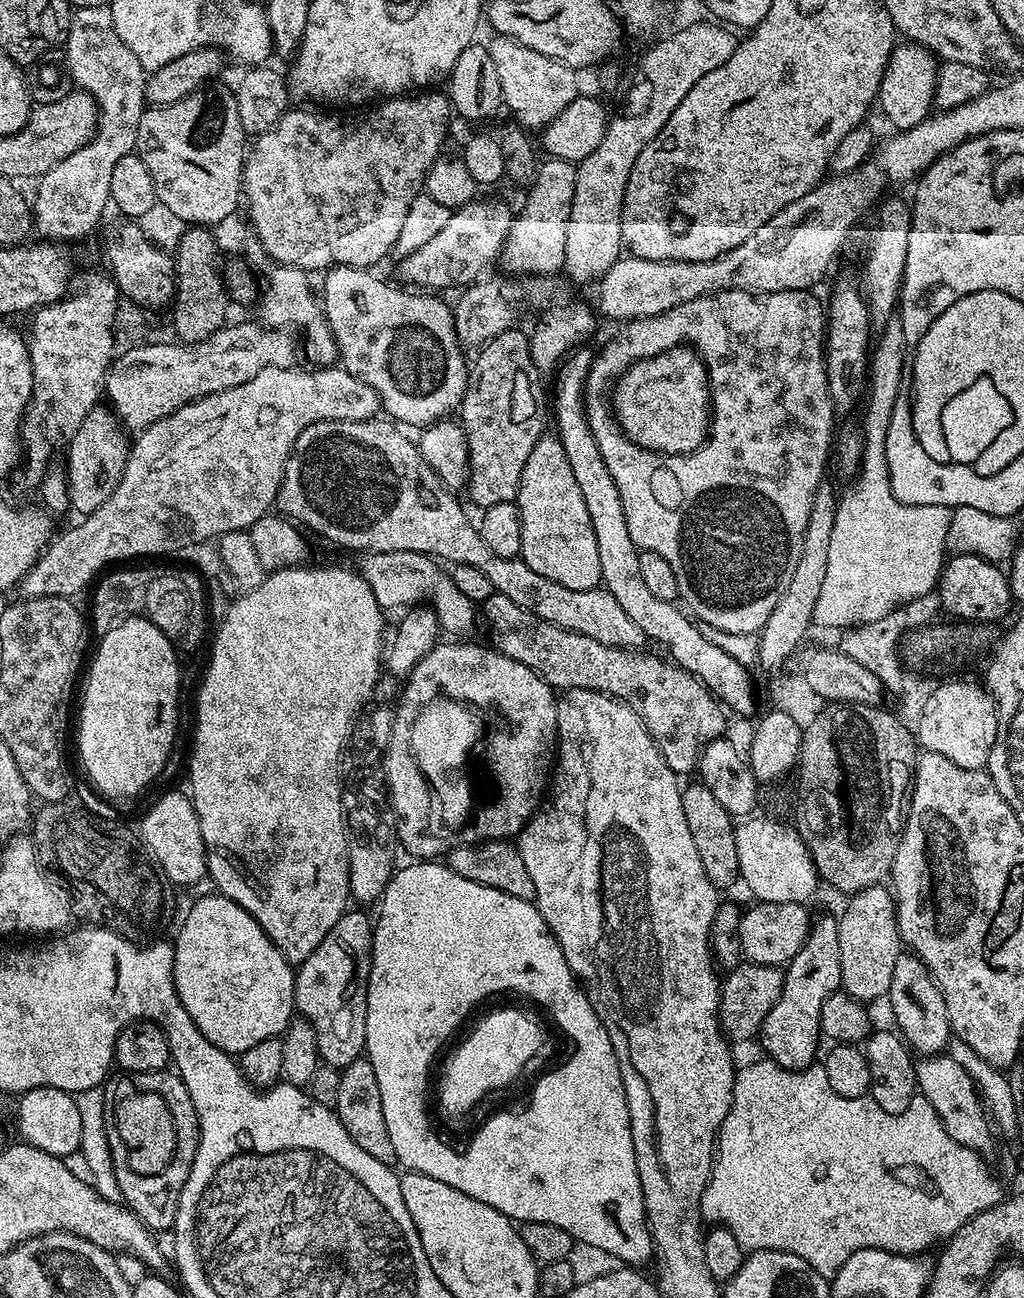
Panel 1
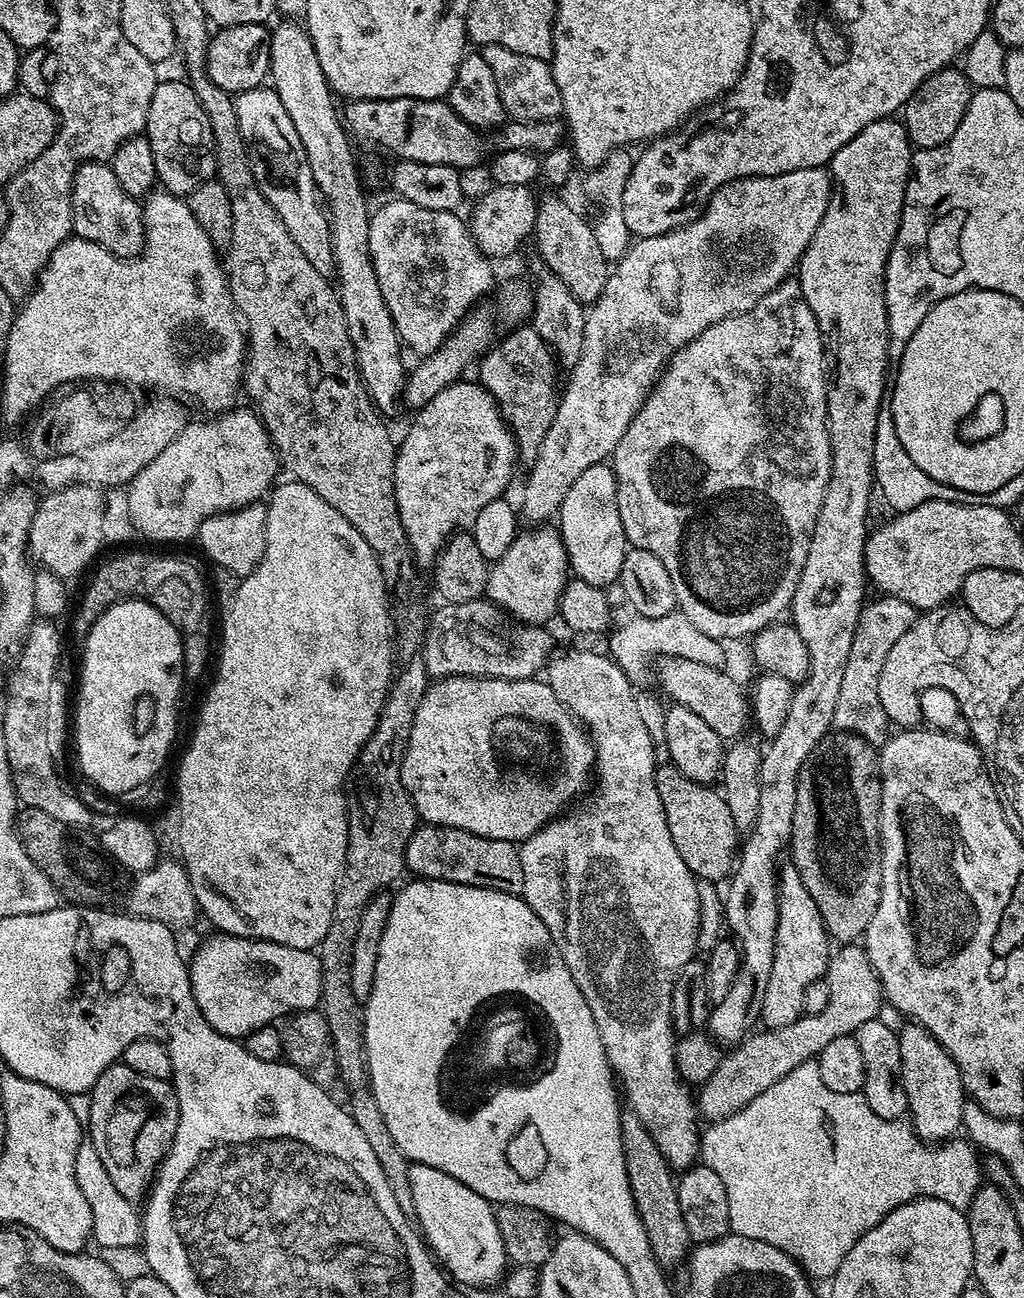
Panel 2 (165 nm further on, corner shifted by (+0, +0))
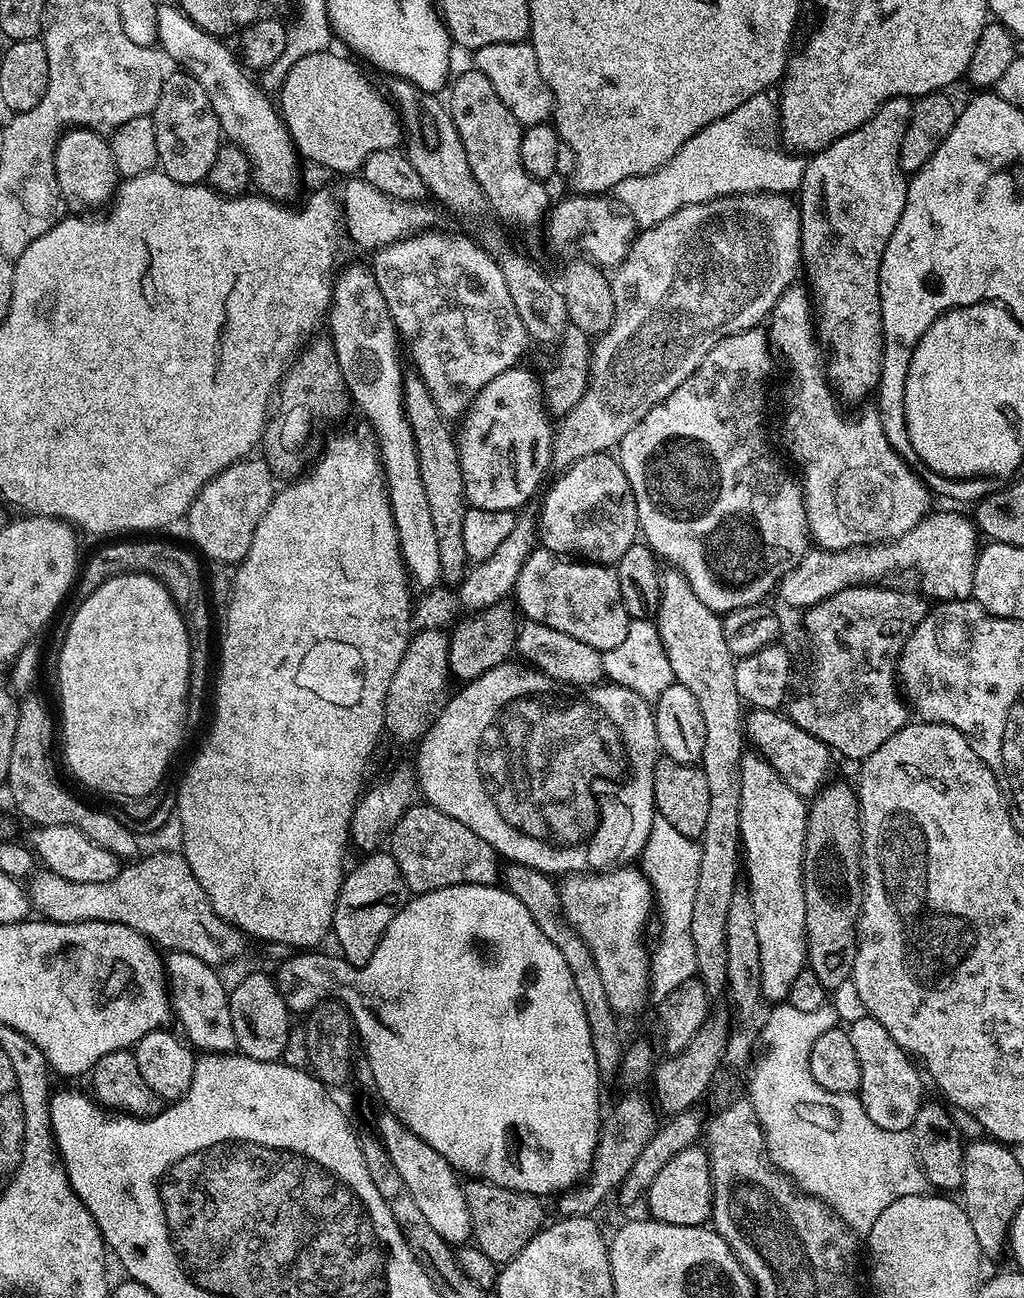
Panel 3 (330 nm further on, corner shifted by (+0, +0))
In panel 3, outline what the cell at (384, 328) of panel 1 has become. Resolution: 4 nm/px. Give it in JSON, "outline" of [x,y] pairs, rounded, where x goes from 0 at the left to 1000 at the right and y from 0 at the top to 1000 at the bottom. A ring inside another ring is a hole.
{"outline":[[[157,2],[153,5],[152,29],[155,39],[201,69],[201,76],[205,76],[205,82],[215,92],[216,102],[235,114],[243,123],[245,141],[250,141],[254,144],[251,146],[264,154],[288,155],[293,145],[294,121],[273,91],[271,81],[258,75],[259,69],[251,62],[250,65],[244,59],[238,59],[242,57],[231,41],[228,38],[226,40],[216,29],[197,23],[171,2]]]}

